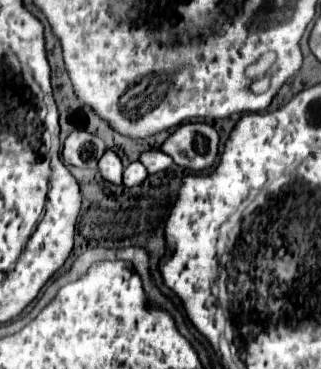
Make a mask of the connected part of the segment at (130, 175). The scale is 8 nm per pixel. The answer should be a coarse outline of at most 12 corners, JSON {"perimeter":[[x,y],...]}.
{"perimeter":[[140,162],[124,170],[124,186],[138,186],[148,172]]}

